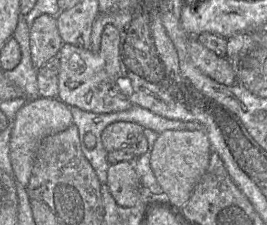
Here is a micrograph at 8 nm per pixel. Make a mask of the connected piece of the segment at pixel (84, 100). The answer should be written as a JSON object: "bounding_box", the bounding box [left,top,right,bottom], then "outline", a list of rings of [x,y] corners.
{"bounding_box":[57,24,133,113],"outline":[[[108,24],[102,32],[99,52],[92,52],[90,49],[84,49],[72,44],[63,43],[57,56],[60,61],[58,74],[58,98],[66,105],[76,106],[82,110],[93,113],[111,113],[128,110],[133,104],[119,90],[116,80],[119,78],[120,59],[119,59],[120,36],[117,28]]]}

